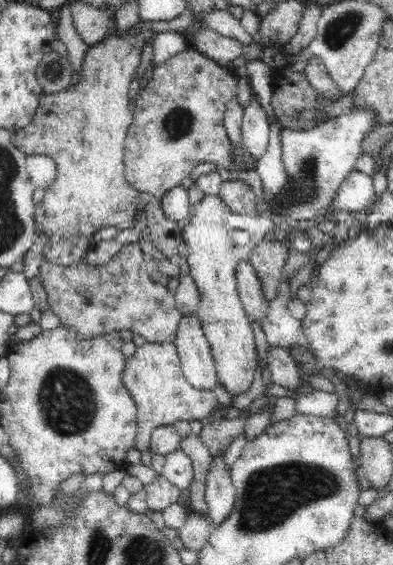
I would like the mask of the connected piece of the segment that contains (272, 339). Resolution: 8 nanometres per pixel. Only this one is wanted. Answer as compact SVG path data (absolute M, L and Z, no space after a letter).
M288 278L280 283L276 298L270 301L268 316L262 322L268 350L270 348L288 349L293 345L300 345L304 349L310 350L301 321L293 318L288 311L287 305L292 297L291 294L291 278Z

